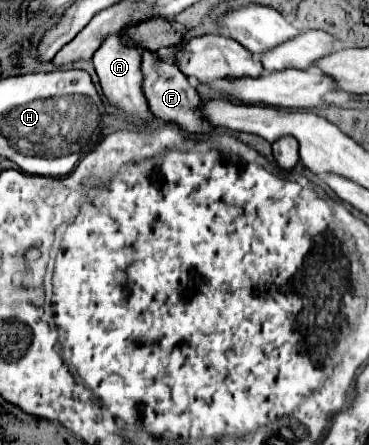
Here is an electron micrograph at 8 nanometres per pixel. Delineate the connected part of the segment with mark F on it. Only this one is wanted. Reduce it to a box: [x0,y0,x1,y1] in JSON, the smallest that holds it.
[141,51,213,133]

